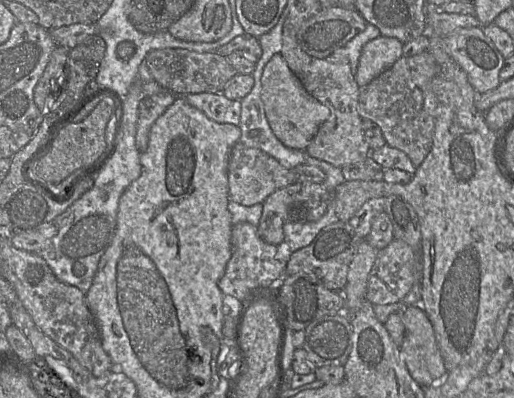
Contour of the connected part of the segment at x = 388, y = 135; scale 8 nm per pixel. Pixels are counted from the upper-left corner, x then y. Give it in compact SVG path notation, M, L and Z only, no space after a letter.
M428 51L398 59L369 84L360 87L358 113L361 118L376 123L386 144L408 155L417 169L433 144L438 101L431 89L431 81L438 73L438 65Z

